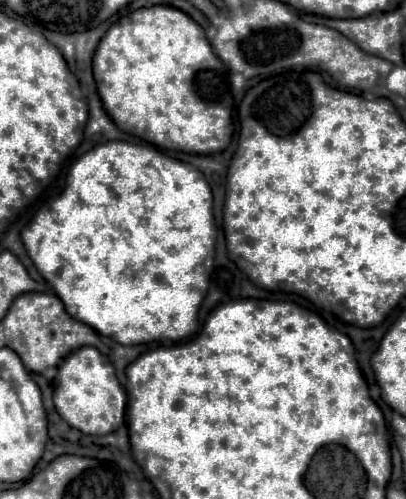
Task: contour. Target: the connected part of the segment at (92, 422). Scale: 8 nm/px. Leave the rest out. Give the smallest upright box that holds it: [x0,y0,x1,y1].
[53,347,127,435]

